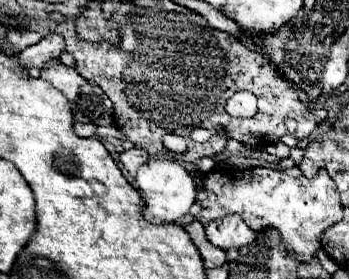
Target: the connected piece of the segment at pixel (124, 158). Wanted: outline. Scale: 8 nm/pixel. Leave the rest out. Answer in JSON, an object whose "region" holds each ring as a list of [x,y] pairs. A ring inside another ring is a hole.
{"region":[[[133,147],[133,149],[123,151],[119,155],[119,161],[129,171],[129,175],[135,175],[135,171],[139,169],[139,165],[143,165],[147,159],[149,159],[149,155],[145,153],[145,149],[139,149],[139,147]]]}

